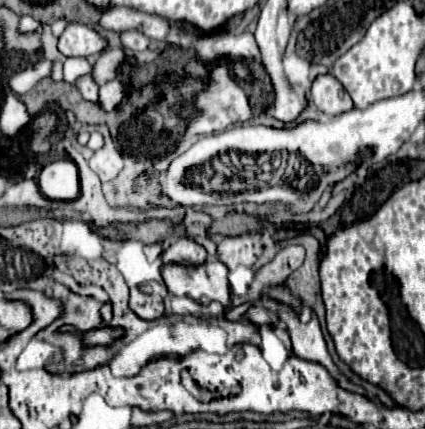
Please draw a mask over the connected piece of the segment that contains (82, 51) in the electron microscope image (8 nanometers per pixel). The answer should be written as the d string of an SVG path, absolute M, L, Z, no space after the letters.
M71 22L63 30L63 34L59 36L57 48L63 56L83 56L83 58L87 58L91 54L103 52L105 40L99 36L97 30L93 30L85 24Z

